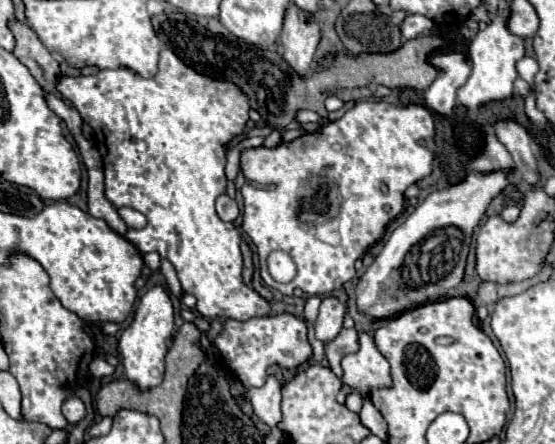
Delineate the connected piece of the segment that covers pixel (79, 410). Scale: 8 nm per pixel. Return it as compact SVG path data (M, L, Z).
M67 397L63 401L63 415L69 423L79 423L85 415L85 405L79 397Z

